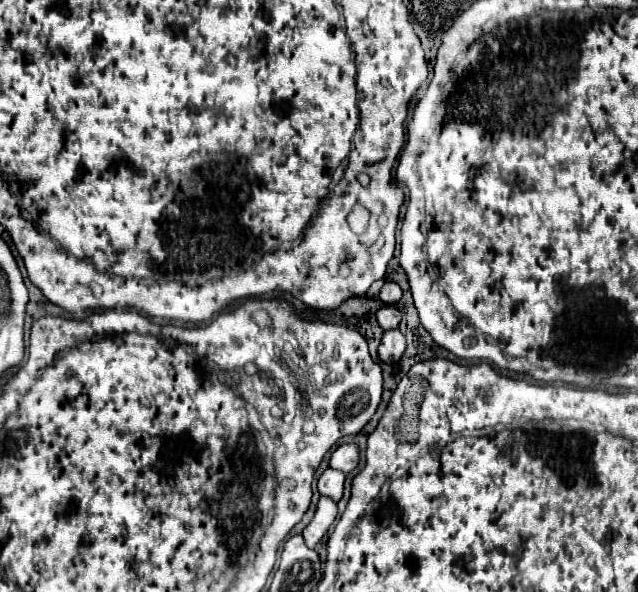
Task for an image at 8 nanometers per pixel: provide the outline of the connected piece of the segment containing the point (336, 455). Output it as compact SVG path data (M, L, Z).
M343 443L331 455L331 469L339 469L343 473L351 473L359 465L359 447L357 443Z

